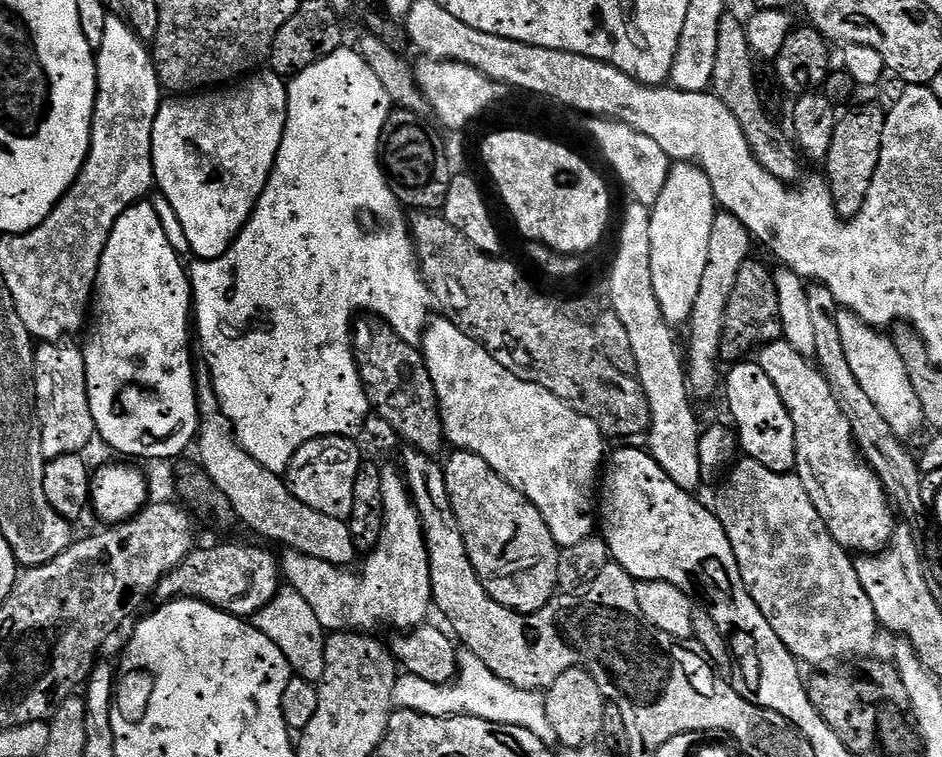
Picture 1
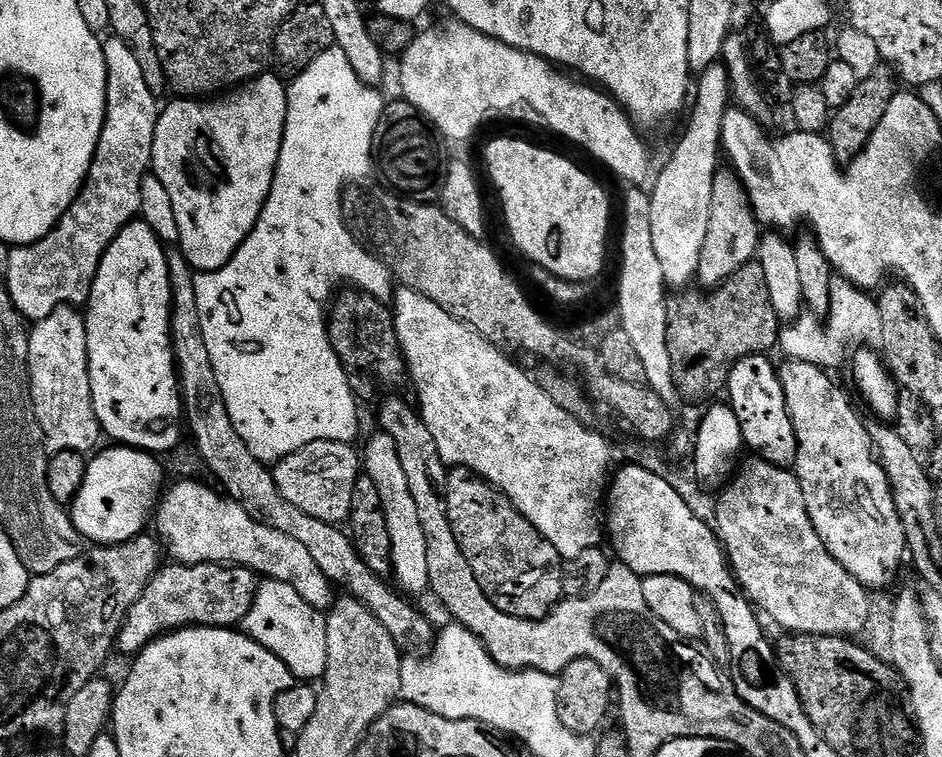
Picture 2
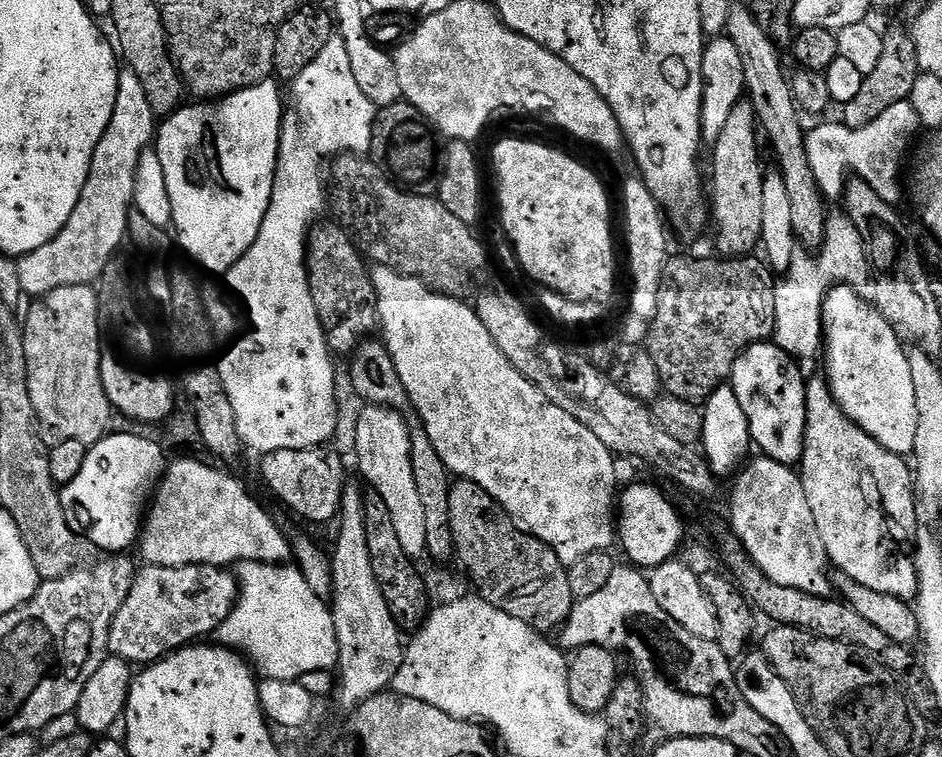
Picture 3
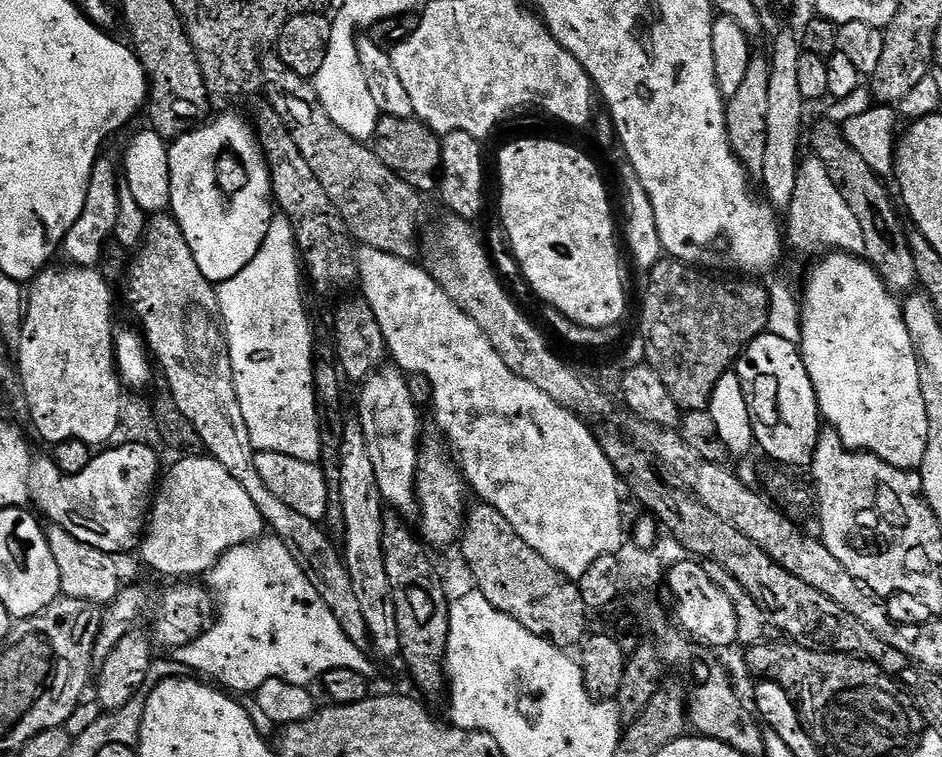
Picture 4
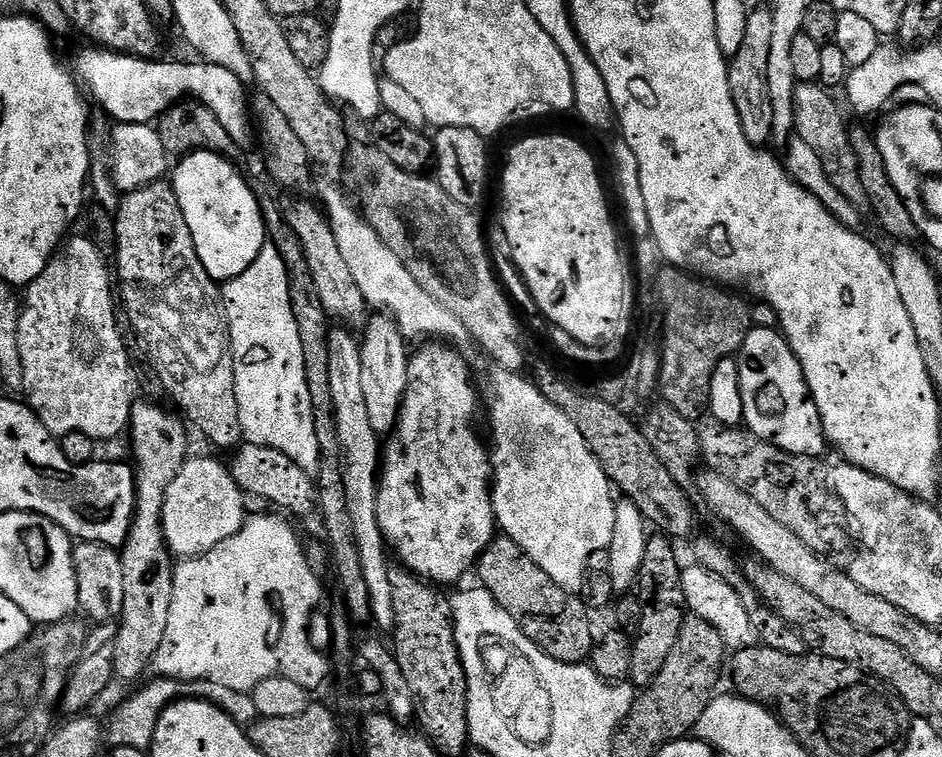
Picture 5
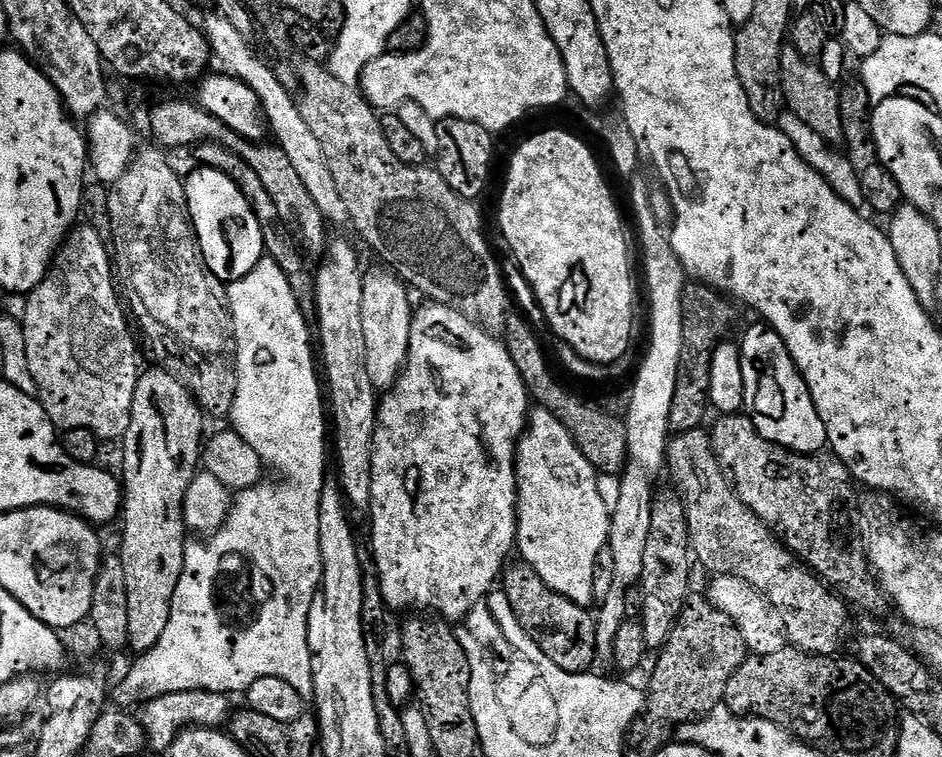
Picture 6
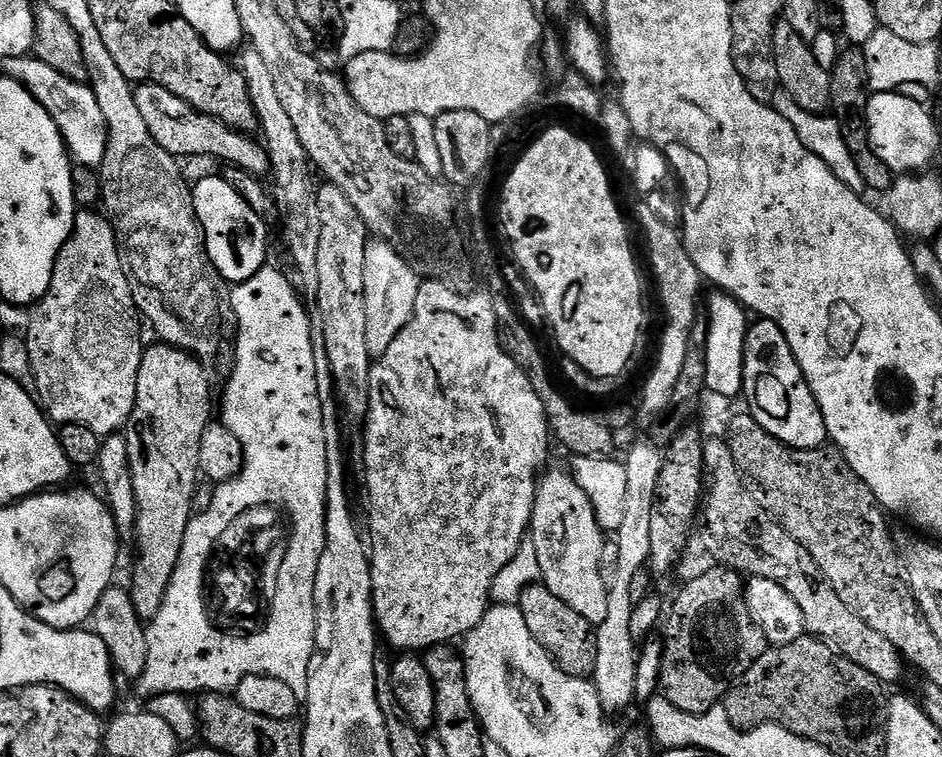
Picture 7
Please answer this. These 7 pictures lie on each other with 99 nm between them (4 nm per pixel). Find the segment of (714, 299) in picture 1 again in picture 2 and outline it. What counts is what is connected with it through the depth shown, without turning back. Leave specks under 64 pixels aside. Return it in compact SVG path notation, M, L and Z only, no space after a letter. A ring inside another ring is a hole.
M717 171L714 178L714 195L710 197L710 226L706 226L706 242L702 242L702 258L696 271L696 280L704 290L726 283L735 272L742 270L742 266L753 263L760 251L762 225L756 218L750 193L735 171L724 171Z

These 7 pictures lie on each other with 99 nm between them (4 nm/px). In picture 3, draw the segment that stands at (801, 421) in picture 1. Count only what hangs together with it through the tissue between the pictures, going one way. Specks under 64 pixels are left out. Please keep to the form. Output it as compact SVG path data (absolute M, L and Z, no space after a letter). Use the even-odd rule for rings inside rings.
M809 379L806 385L804 457L799 462L798 475L831 567L845 572L854 582L862 582L862 586L870 586L870 590L878 590L878 594L890 594L900 600L915 597L916 569L912 559L918 500L914 495L914 472L909 461L874 442L866 430L849 420L832 397L827 379Z

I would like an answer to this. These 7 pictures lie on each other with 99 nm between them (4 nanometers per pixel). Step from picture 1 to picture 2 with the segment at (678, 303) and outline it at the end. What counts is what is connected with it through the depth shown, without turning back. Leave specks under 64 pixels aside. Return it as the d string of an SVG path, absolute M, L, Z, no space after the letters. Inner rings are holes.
M717 62L708 67L705 72L699 73L698 80L700 85L695 85L694 100L696 96L696 105L692 108L692 121L685 128L684 133L680 136L680 141L676 144L676 149L672 152L672 157L664 164L664 169L656 176L656 185L650 188L652 201L650 202L650 234L654 234L654 250L658 253L658 262L662 266L662 274L664 275L665 285L672 290L684 290L689 287L688 283L693 283L696 280L696 271L698 270L698 262L702 258L702 242L706 242L706 226L710 226L710 197L714 195L714 178L718 169L721 167L720 156L722 160L722 135L724 127L722 126L722 118L728 113L730 101L732 100L732 79L727 68L723 63Z

